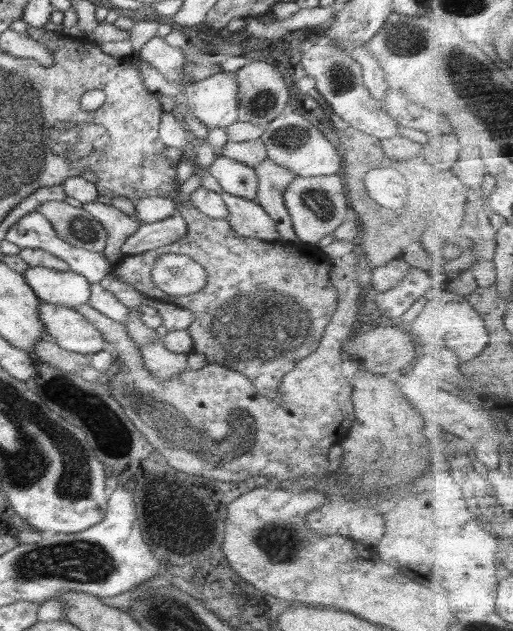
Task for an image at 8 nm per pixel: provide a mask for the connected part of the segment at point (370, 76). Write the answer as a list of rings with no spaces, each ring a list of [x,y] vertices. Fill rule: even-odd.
[[[357,43],[350,55],[362,65],[364,85],[369,90],[371,97],[381,101],[381,105],[385,107],[383,97],[386,94],[387,83],[385,83],[385,75],[381,71],[379,63],[369,54],[369,50],[365,48],[365,43]]]

